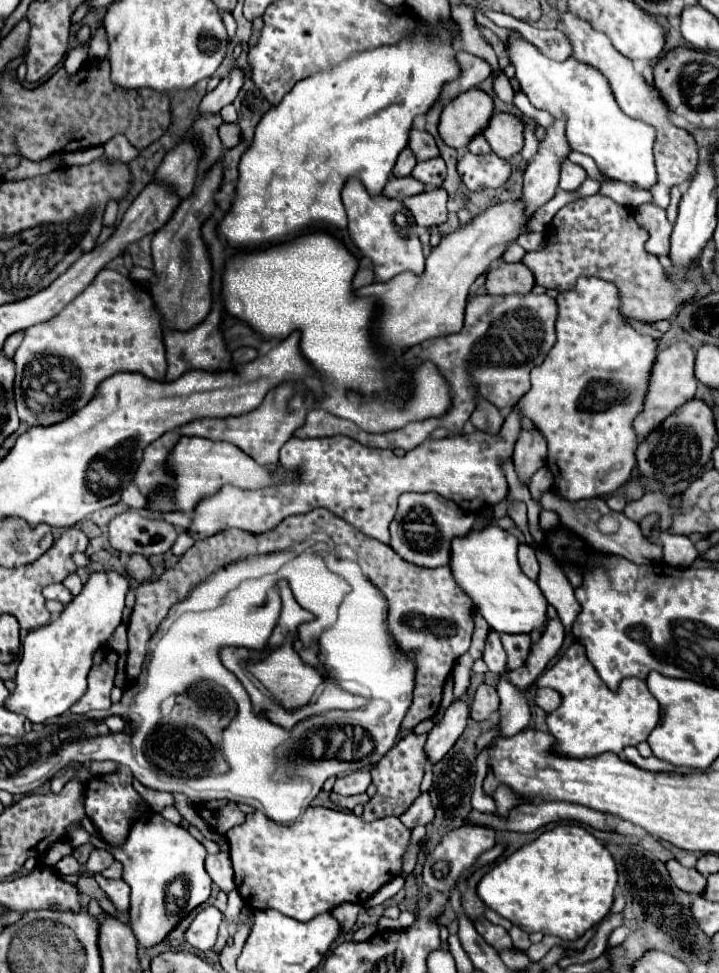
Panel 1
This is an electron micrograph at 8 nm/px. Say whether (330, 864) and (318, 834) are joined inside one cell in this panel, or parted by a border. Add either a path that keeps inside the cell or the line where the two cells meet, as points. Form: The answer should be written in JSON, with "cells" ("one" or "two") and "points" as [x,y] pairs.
{"cells":"one","points":[[325,860]]}

